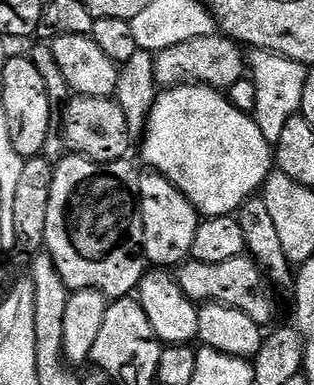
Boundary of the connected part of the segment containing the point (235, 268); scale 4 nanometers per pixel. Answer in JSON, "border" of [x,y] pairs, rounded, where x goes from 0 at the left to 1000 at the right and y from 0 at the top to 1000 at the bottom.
{"border":[[[799,668],[707,675],[707,686],[643,686],[602,675],[570,694],[567,730],[580,758],[621,790],[691,784],[710,795],[758,800],[758,810],[783,810],[783,821],[796,821],[796,831],[809,831],[831,852],[850,849],[850,836],[879,816],[882,756],[854,753],[854,722],[828,699],[825,683]]]}

